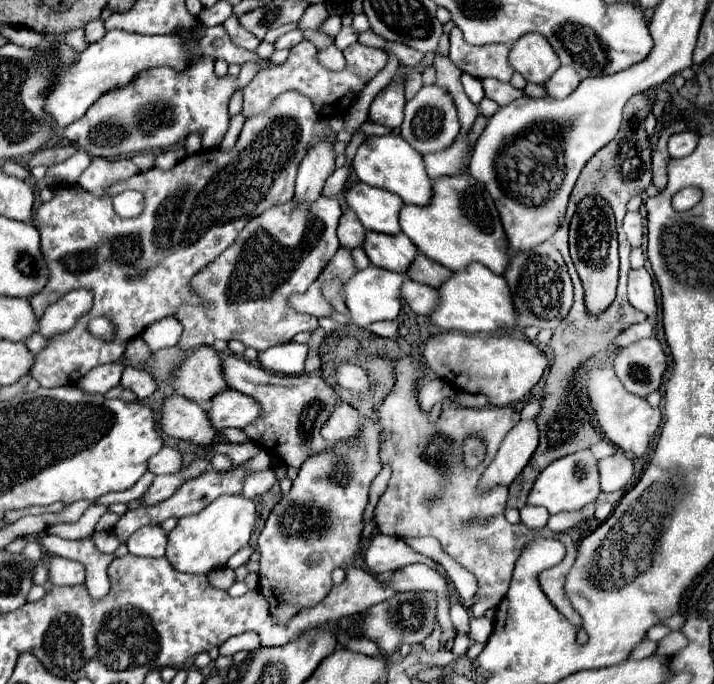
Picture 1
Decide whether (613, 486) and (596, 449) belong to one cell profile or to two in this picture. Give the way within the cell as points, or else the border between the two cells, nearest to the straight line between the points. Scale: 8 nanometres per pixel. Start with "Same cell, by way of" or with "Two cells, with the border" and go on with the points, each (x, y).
Two cells, with the border (598, 461), (602, 460), (603, 458), (608, 458), (609, 456), (612, 456), (618, 449)

